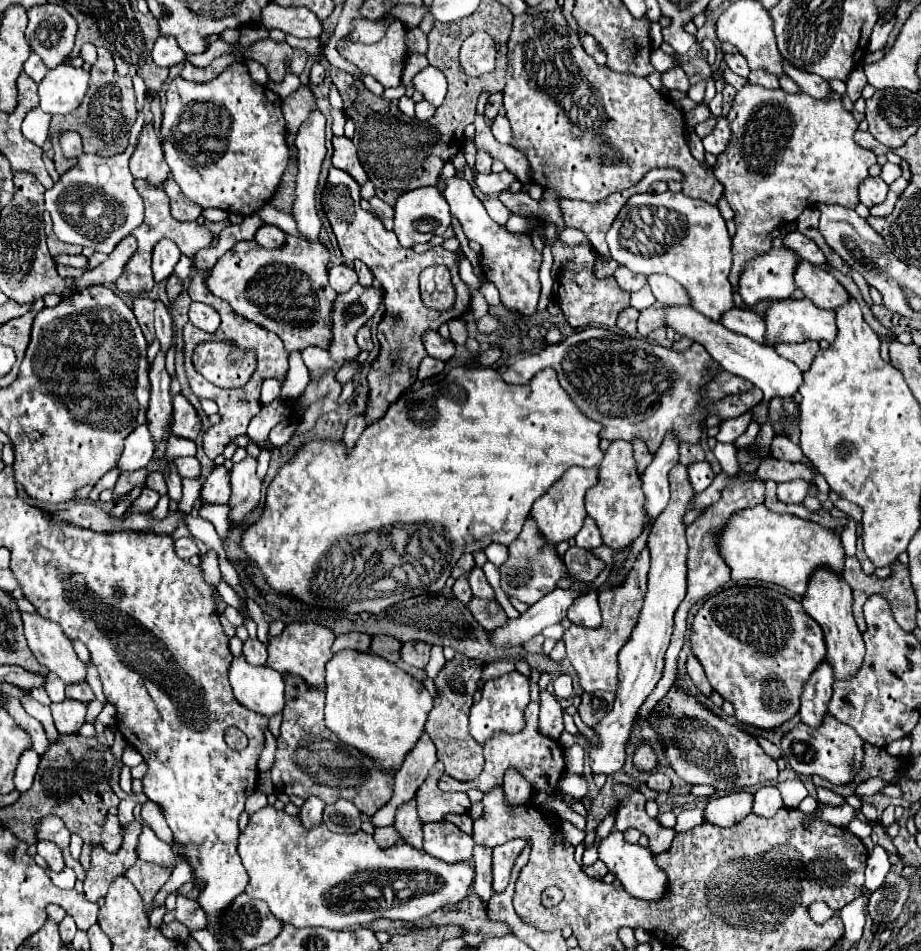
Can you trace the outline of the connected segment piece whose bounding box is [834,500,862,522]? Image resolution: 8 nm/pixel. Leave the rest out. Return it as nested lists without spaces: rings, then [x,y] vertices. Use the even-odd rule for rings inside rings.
[[[836,500],[836,502],[834,502],[834,506],[836,506],[838,510],[842,510],[844,514],[852,516],[856,522],[860,522],[860,520],[862,520],[862,508],[860,508],[860,506],[856,506],[856,504],[848,502],[848,500]]]

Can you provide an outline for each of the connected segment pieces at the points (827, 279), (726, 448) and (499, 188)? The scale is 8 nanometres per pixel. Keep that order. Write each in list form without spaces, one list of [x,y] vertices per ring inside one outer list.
[[[798,260],[794,284],[818,308],[836,310],[838,306],[848,302],[848,292],[844,290],[844,286],[828,270],[808,260]]]
[[[717,443],[713,450],[713,453],[718,462],[722,464],[722,470],[728,472],[728,475],[746,474],[743,470],[740,470],[737,461],[737,449],[734,444]]]
[[[504,170],[502,174],[478,174],[476,176],[478,188],[484,194],[488,194],[488,196],[494,196],[494,194],[500,194],[500,192],[508,190],[508,186],[512,184],[512,180],[516,180],[516,178],[508,170]]]

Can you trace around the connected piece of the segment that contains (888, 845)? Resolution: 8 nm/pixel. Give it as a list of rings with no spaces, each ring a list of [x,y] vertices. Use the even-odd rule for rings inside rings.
[[[874,824],[872,831],[878,836],[878,844],[884,846],[889,853],[894,854],[897,851],[896,847],[892,843],[892,838],[889,838],[879,824]]]

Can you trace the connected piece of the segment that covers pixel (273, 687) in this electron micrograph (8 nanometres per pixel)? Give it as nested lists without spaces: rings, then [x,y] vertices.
[[[242,654],[232,660],[228,676],[236,700],[246,708],[268,718],[284,710],[284,680],[276,670],[250,666]]]

